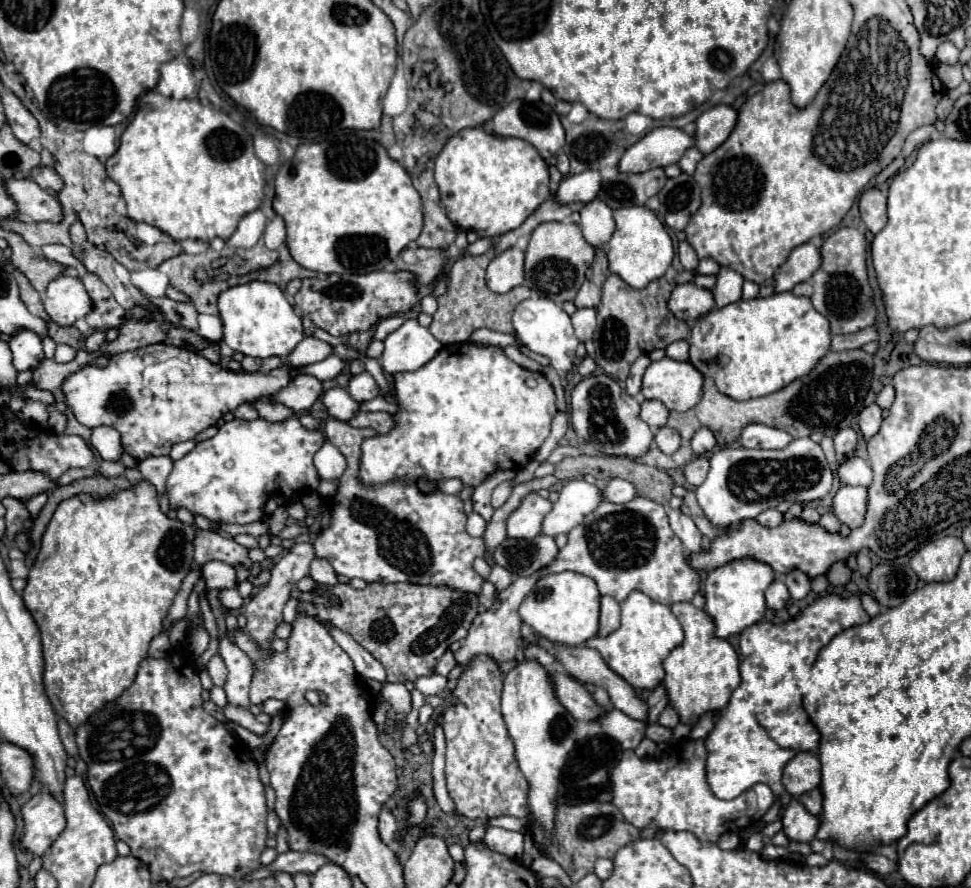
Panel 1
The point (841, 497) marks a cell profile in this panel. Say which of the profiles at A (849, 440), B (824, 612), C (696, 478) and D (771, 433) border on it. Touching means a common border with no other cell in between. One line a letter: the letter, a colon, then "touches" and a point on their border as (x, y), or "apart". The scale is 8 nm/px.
A: apart
B: apart
C: apart
D: apart

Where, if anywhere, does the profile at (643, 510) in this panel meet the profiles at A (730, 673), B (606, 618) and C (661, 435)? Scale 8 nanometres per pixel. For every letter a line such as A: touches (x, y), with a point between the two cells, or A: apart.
A: touches (680, 602)
B: touches (612, 597)
C: apart

